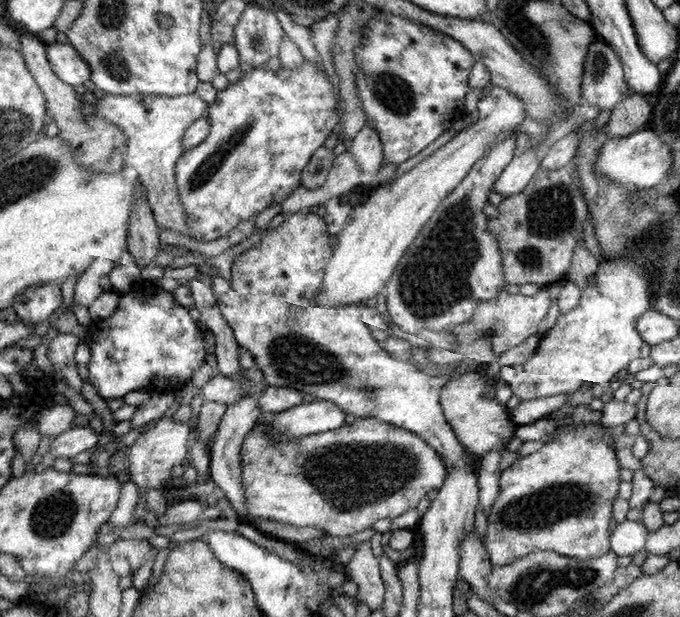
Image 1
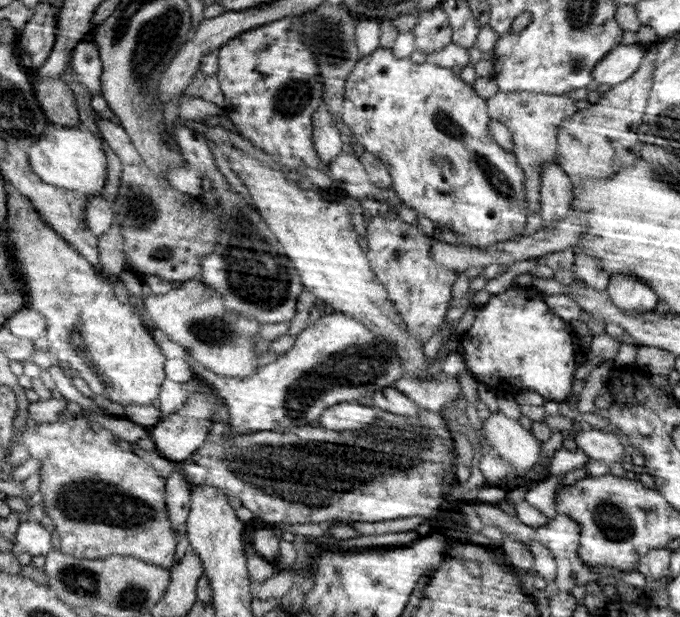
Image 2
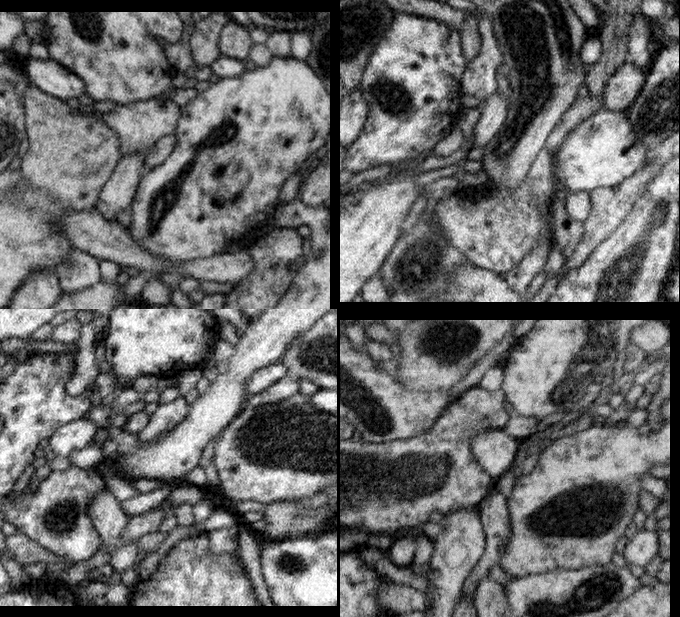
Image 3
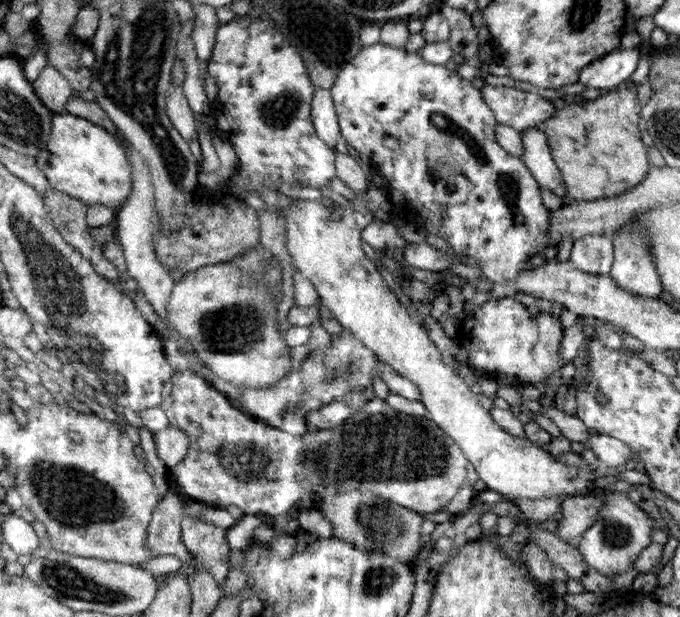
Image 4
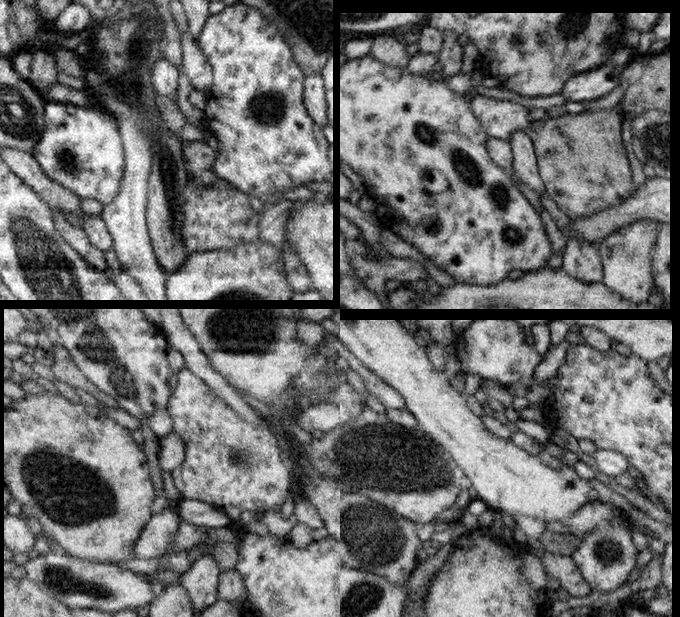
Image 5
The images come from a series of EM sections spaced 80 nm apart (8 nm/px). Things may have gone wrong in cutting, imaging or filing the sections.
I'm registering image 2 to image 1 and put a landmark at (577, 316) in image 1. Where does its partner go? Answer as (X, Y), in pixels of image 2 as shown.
(114, 314)

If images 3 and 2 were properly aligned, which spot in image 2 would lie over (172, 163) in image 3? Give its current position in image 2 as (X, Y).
(496, 152)

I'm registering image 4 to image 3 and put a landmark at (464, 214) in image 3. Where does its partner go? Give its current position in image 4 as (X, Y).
(213, 221)

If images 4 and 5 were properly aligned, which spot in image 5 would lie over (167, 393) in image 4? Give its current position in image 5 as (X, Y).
(170, 393)

